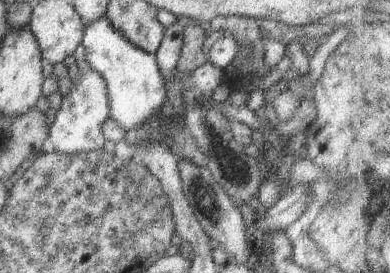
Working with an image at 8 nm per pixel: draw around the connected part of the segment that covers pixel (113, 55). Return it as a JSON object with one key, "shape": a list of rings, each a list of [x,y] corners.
{"shape":[[[106,16],[84,28],[82,43],[86,60],[106,85],[110,118],[129,135],[133,128],[149,122],[154,116],[162,116],[168,107],[167,85],[162,78],[156,56],[137,49],[108,22]]]}

